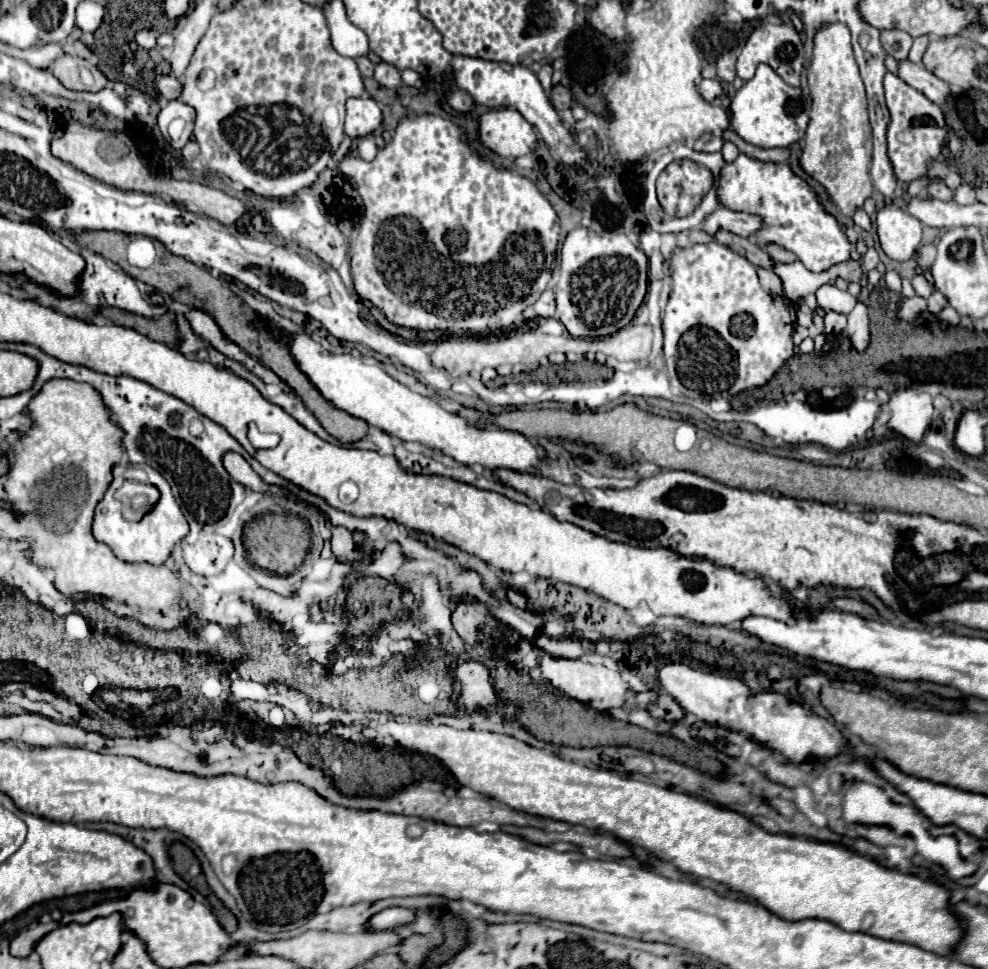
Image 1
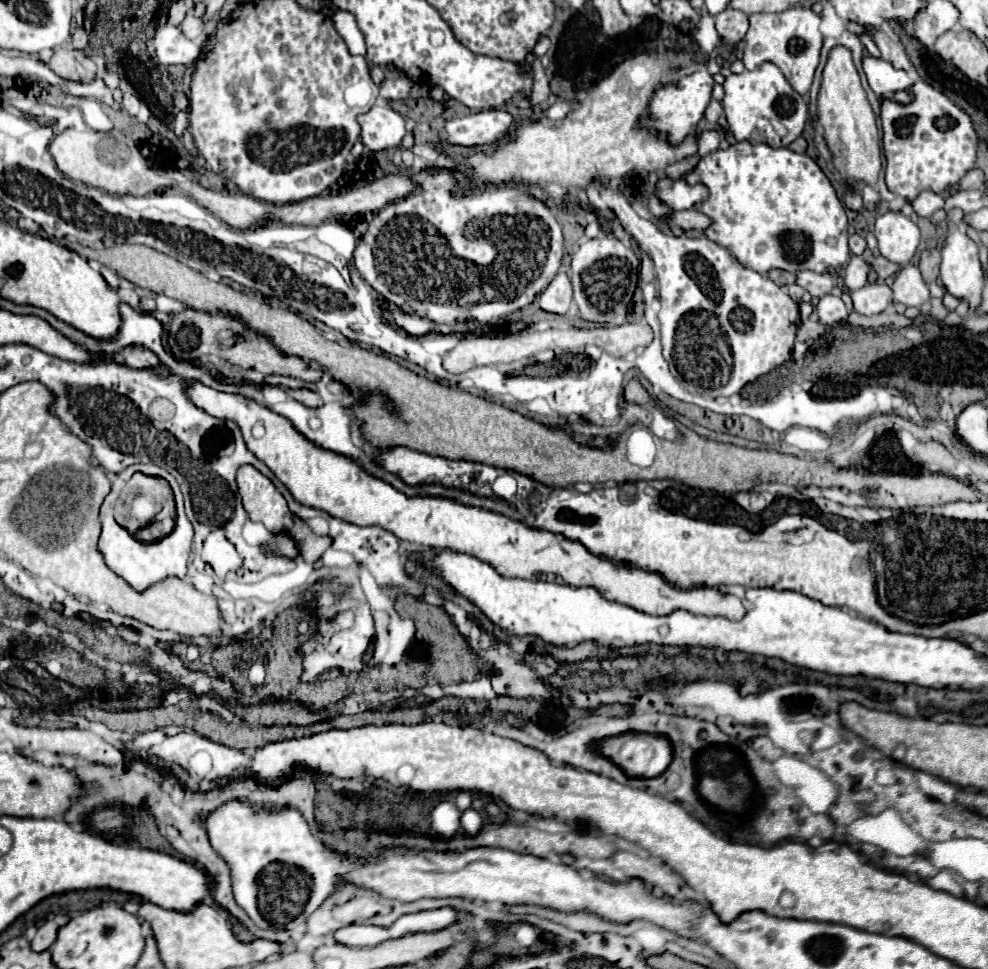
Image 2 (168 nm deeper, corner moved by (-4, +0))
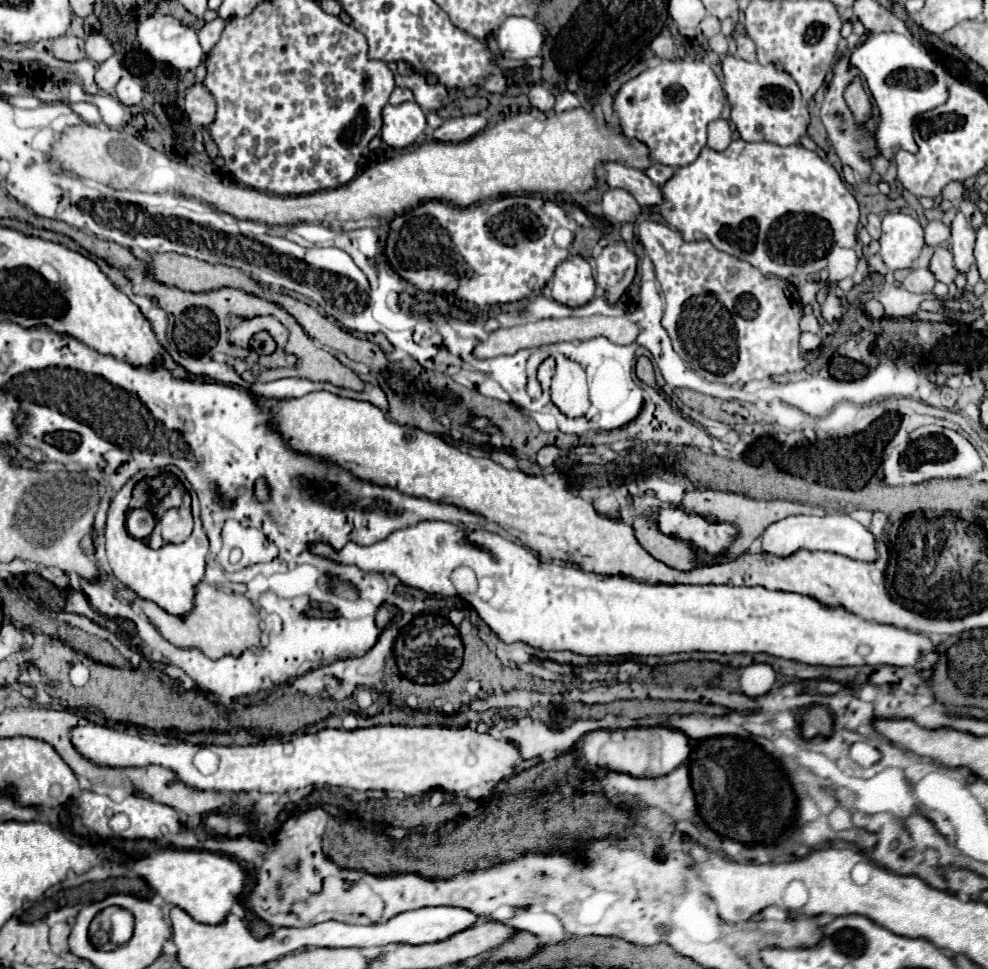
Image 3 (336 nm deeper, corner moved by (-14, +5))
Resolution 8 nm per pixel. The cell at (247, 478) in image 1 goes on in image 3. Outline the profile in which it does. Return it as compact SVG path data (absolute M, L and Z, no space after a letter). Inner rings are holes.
M264 477L256 479L256 483L254 483L254 497L256 497L256 501L268 501L270 499L270 485L266 483Z

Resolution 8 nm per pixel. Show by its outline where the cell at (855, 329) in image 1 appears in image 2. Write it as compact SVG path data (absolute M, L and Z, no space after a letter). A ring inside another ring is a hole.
M866 284L850 292L850 298L858 314L880 314L892 300L892 288L888 284Z

